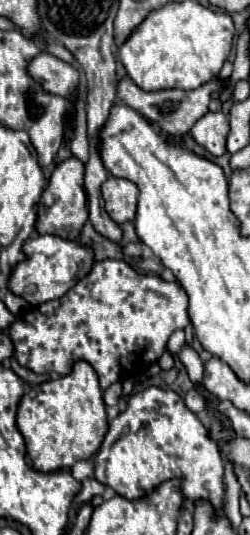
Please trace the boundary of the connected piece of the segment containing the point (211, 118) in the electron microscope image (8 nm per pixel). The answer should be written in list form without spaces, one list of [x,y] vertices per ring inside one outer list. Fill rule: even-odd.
[[[208,111],[204,117],[200,117],[192,131],[190,131],[204,149],[208,149],[212,155],[222,155],[226,151],[226,137],[228,137],[228,119],[222,111]]]

